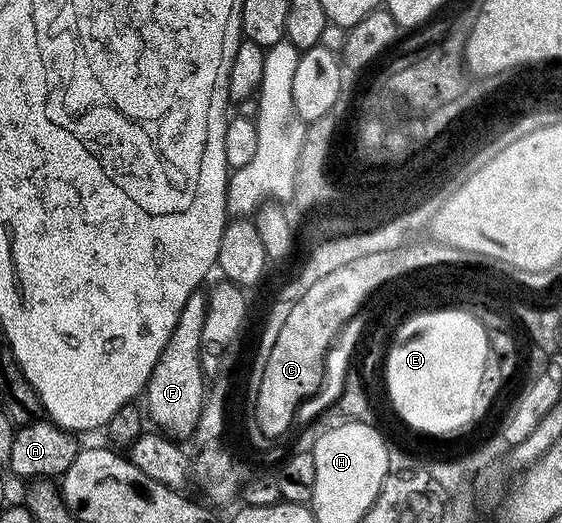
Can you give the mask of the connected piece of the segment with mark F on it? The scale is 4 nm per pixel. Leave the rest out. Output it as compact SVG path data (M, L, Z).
M202 289L195 290L193 296L189 296L189 300L185 301L185 308L181 308L181 316L177 316L177 328L173 328L173 336L169 336L169 344L165 344L165 352L161 352L147 381L146 413L151 413L152 420L160 426L156 427L164 435L175 440L187 440L192 437L202 412L205 375L199 359L199 349L201 328L205 328L206 311L207 294Z

